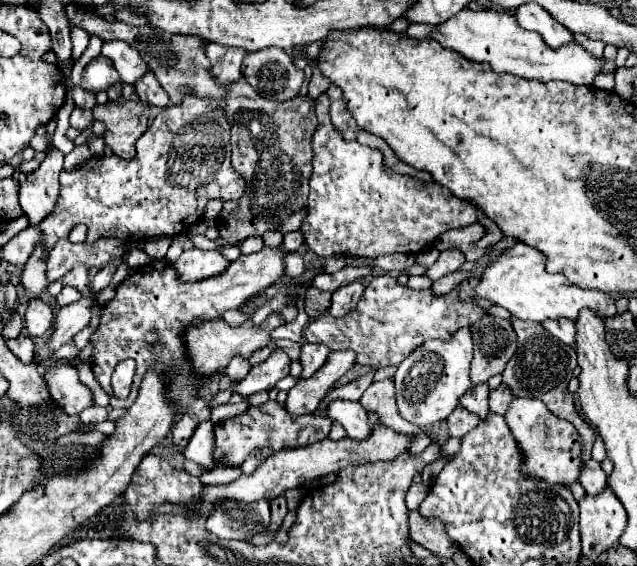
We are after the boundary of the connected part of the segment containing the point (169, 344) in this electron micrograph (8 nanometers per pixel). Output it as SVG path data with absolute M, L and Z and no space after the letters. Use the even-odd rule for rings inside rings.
M264 246L260 252L240 256L224 270L224 274L216 274L216 278L204 278L204 282L184 282L168 260L160 260L156 264L150 264L150 268L140 268L136 270L136 274L128 276L116 288L116 296L106 306L102 306L100 324L90 336L92 372L104 392L112 398L112 408L126 408L126 398L114 398L110 384L110 376L118 362L126 358L136 360L136 382L130 390L132 398L136 398L140 382L148 370L162 374L164 368L170 368L172 372L166 376L166 398L176 408L178 420L172 428L172 440L176 450L182 452L194 428L210 418L210 406L206 400L202 400L202 386L206 382L206 376L194 372L186 344L182 342L184 332L194 324L222 318L226 310L240 310L254 296L282 282L284 256L288 254L290 252L284 248Z

